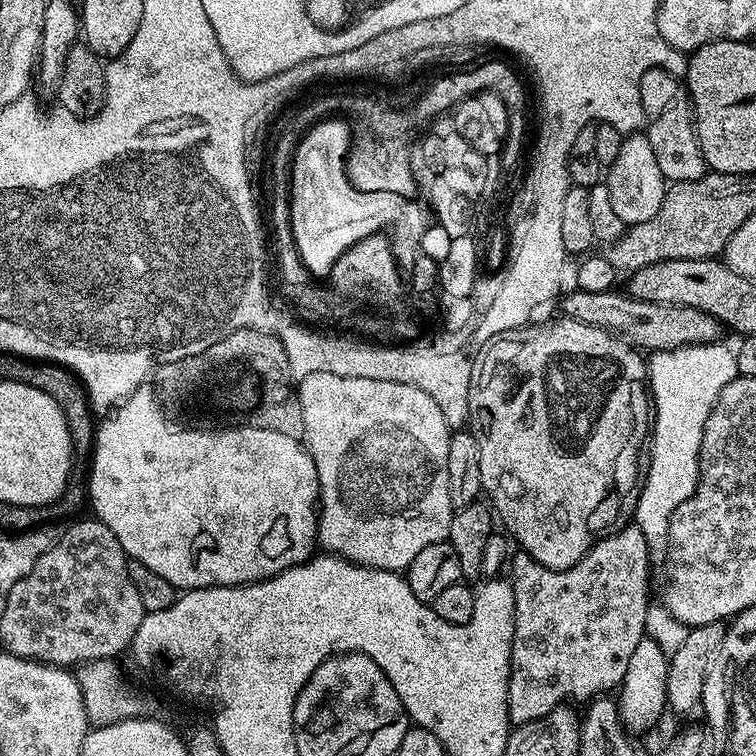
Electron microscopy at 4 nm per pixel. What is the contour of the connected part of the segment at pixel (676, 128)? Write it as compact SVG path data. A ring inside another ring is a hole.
M651 68L642 74L640 97L646 117L646 135L650 146L654 146L654 154L658 158L658 170L662 170L665 181L697 180L706 175L704 155L696 137L696 121L692 111L692 98L688 89L677 77L671 76L665 68Z

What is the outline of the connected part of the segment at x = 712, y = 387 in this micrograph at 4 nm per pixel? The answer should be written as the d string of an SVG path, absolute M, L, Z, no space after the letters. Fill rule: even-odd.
M724 342L712 344L682 345L676 349L653 351L646 360L648 366L647 383L650 385L650 404L654 409L654 419L650 424L650 448L652 453L646 456L646 471L634 500L634 523L642 530L648 543L649 553L663 553L668 547L668 531L674 510L686 498L696 493L696 484L700 481L700 447L710 410L716 405L717 398L731 380L740 375L736 353Z

